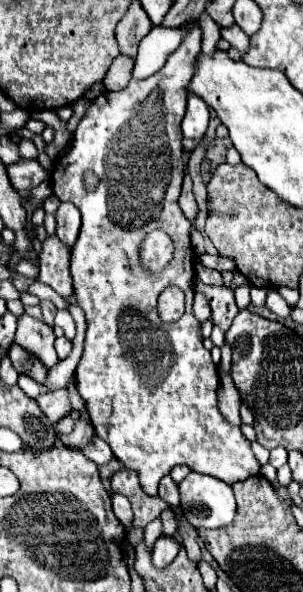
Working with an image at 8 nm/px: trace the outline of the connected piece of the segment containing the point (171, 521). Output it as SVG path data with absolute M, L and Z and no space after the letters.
M166 509L166 513L160 515L160 517L162 517L162 523L164 523L164 535L174 537L174 535L176 535L176 525L178 525L176 515L174 515L170 509Z

